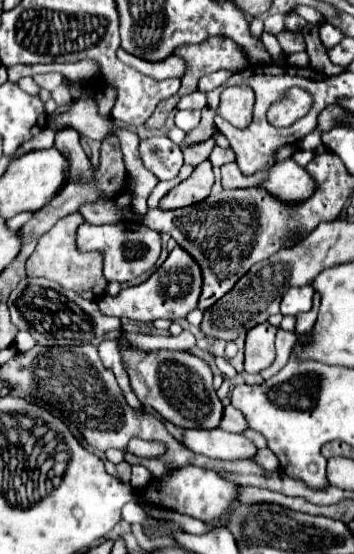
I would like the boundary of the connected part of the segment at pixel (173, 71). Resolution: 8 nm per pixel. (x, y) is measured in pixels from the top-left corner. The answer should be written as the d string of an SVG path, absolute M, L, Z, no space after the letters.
M123 48L117 50L117 56L127 66L131 66L131 68L135 68L135 70L151 76L151 78L157 78L157 80L163 80L163 78L181 78L186 70L184 60L179 56L175 56L175 54L169 60L163 60L163 62L157 62L157 64L149 64L147 60L135 58L135 56L127 54Z

